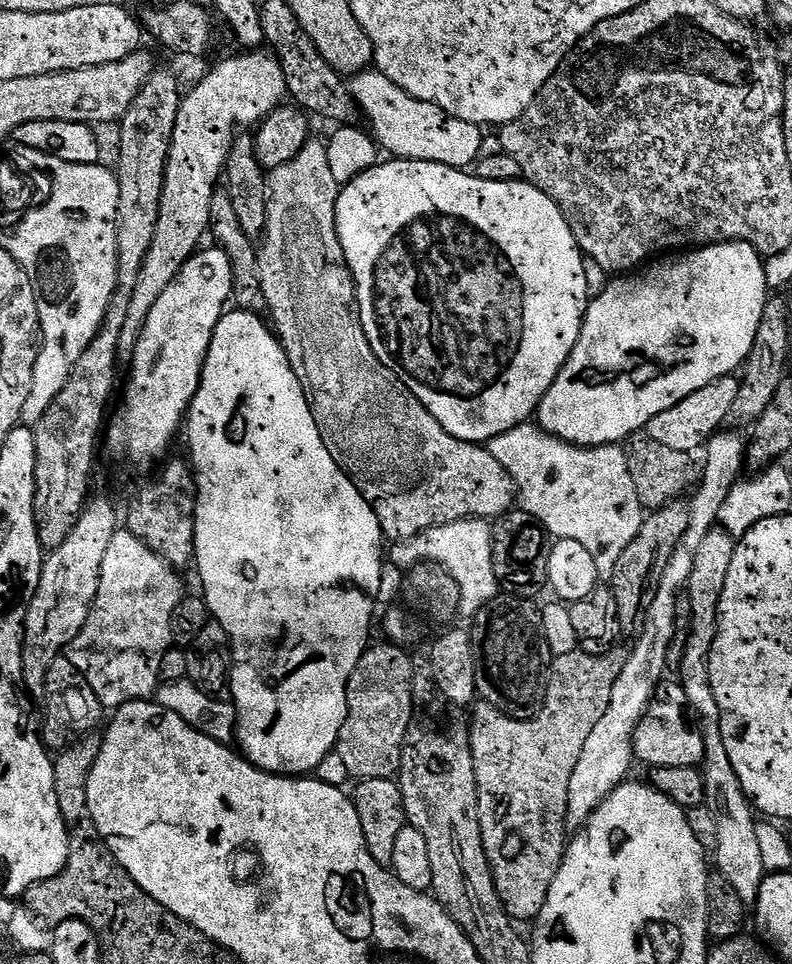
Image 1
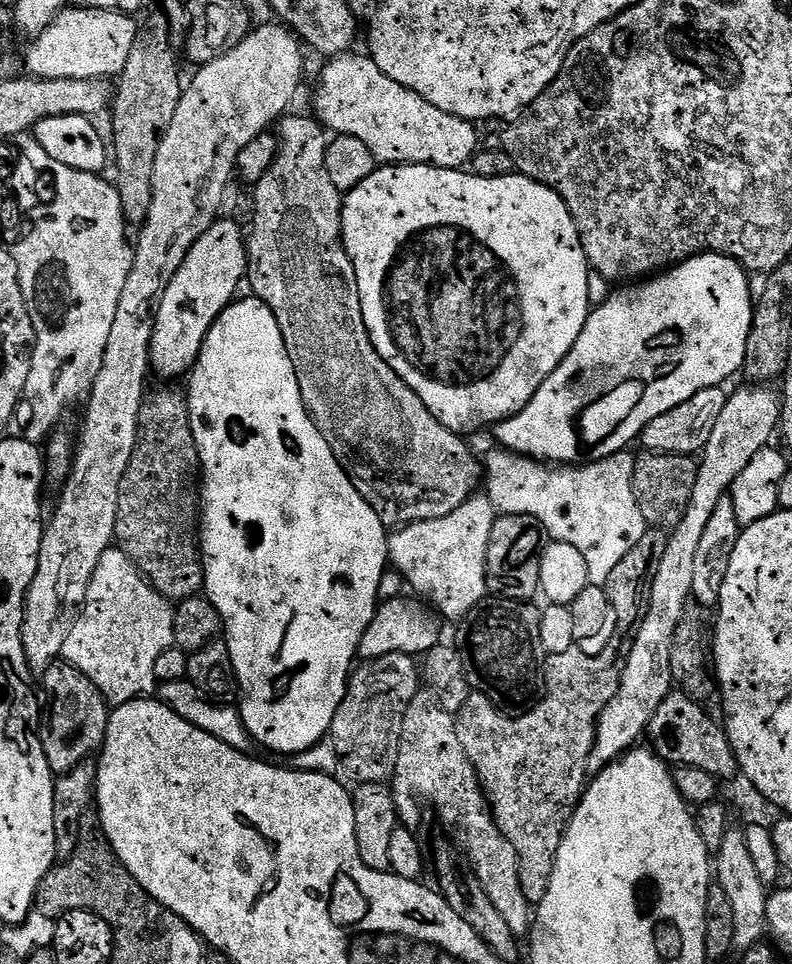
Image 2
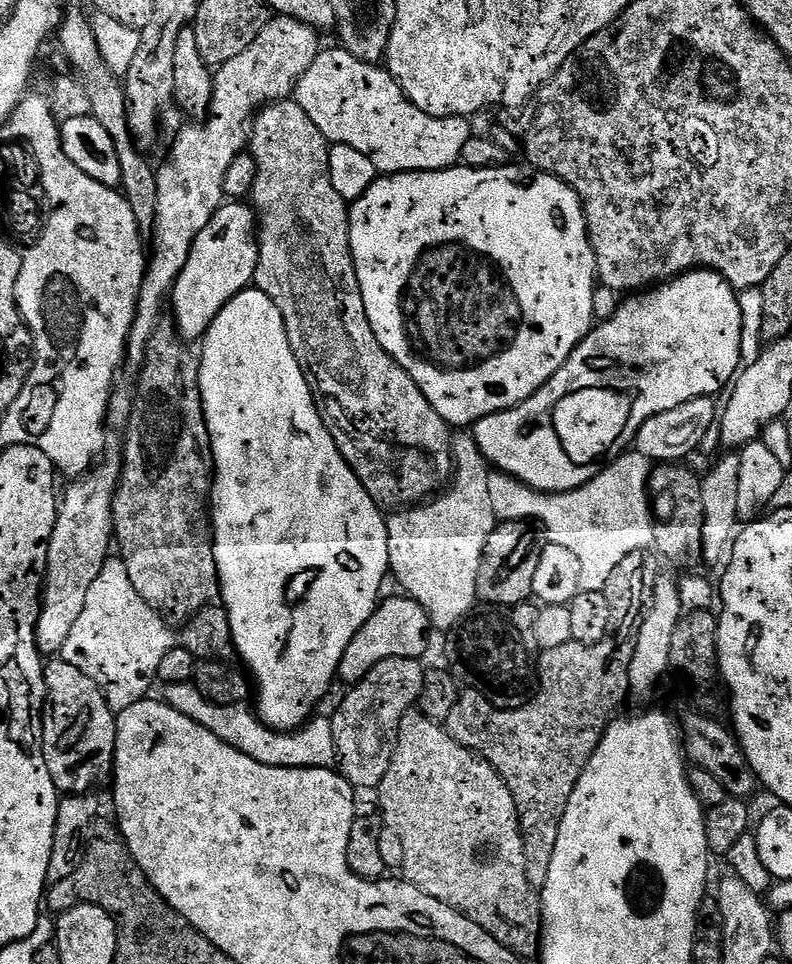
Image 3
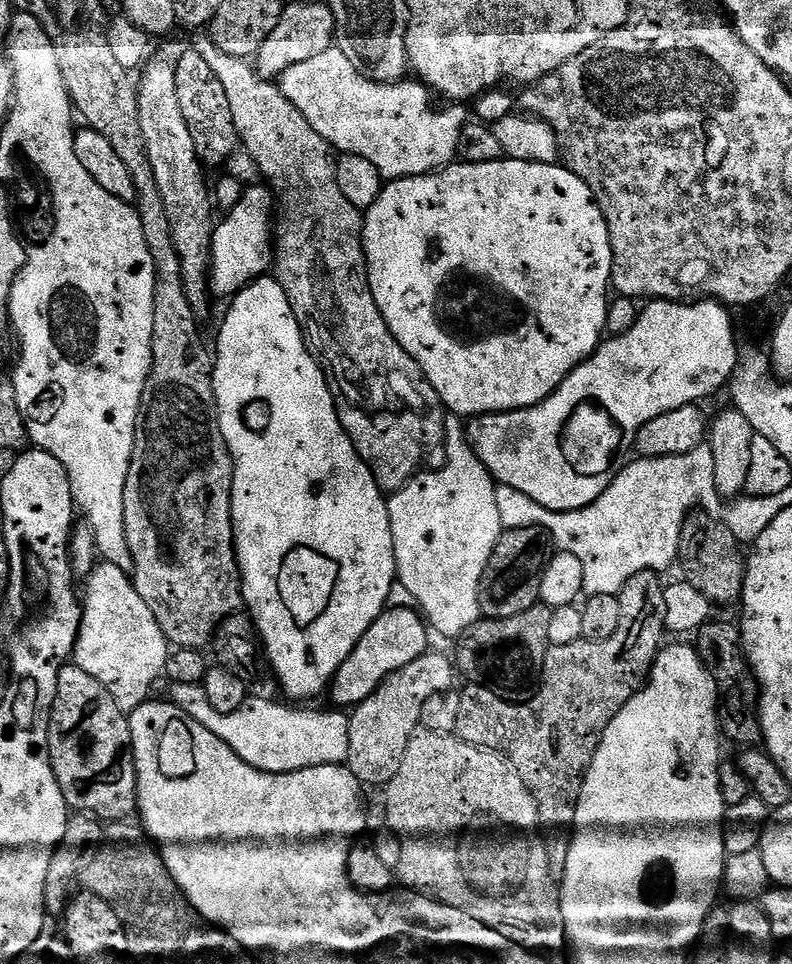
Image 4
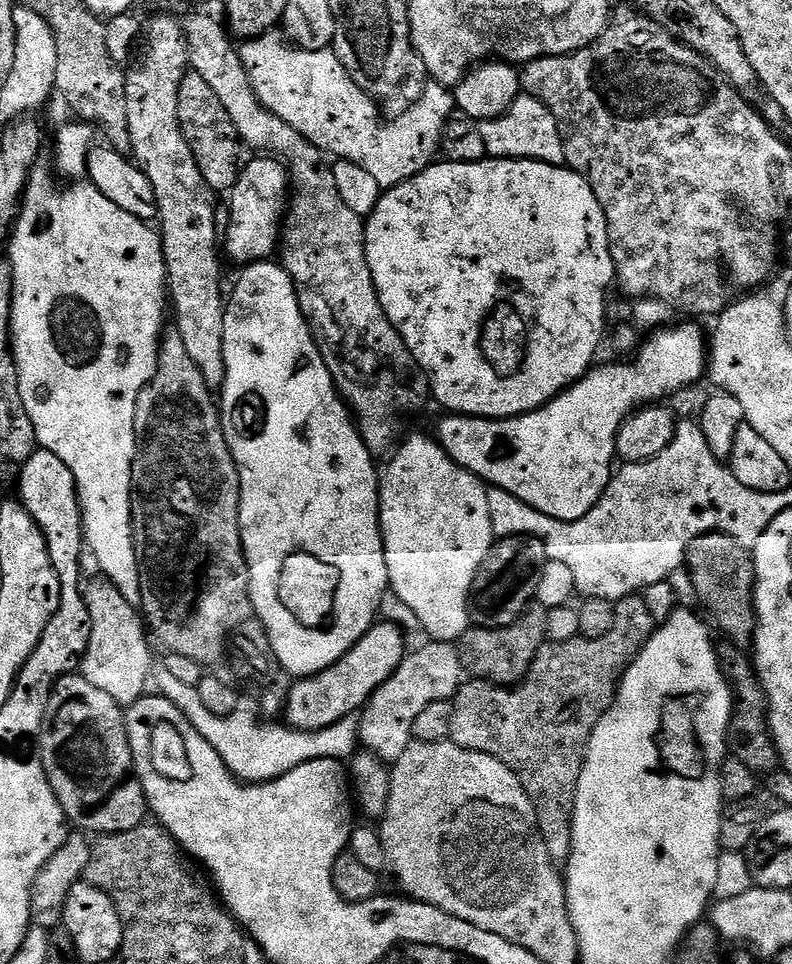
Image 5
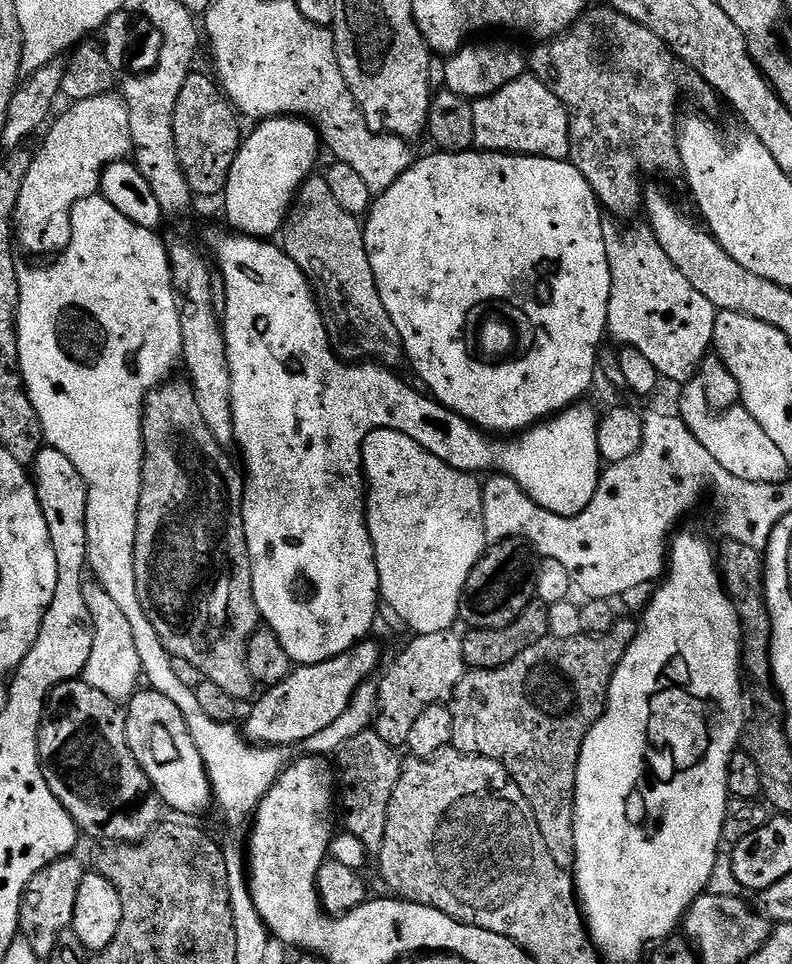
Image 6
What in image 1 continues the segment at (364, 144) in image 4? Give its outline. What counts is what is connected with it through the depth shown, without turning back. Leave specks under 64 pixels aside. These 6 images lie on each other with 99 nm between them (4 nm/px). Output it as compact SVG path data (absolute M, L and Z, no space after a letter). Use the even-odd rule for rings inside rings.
M379 70L356 73L351 77L350 91L362 116L364 112L368 119L372 139L389 157L438 162L461 170L471 169L479 160L479 147L485 137L481 125L462 122L438 106L406 94Z

